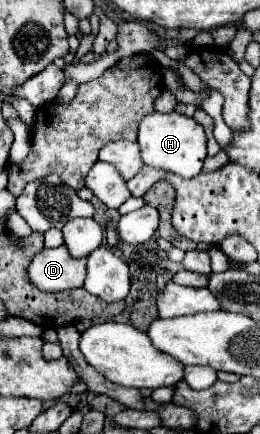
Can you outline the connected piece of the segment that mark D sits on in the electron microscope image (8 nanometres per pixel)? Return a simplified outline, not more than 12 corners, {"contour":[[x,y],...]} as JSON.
{"contour":[[42,249],[28,265],[40,291],[84,285],[86,259]]}

